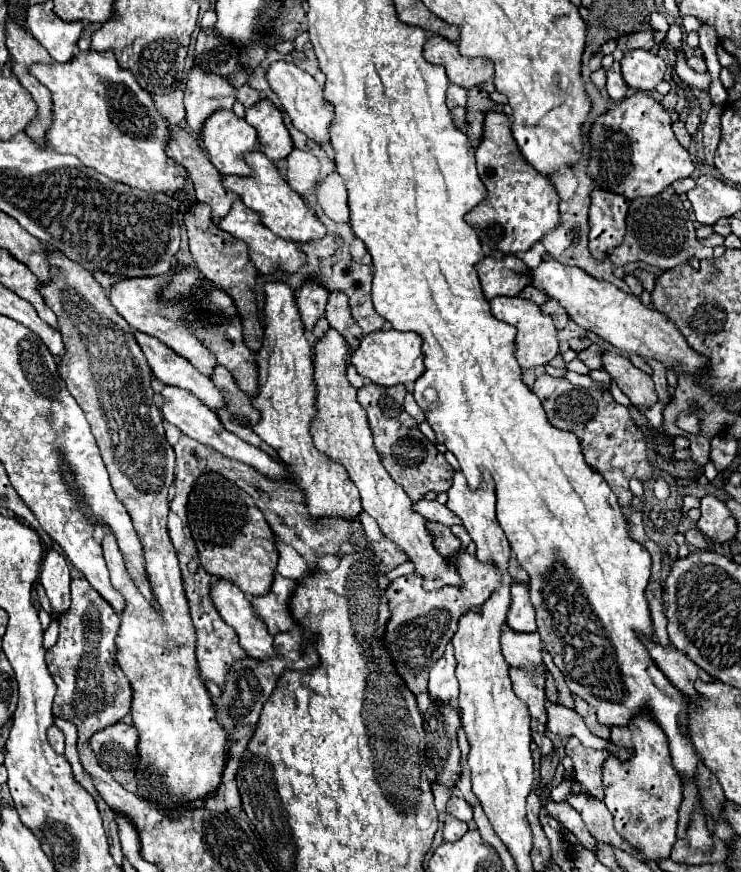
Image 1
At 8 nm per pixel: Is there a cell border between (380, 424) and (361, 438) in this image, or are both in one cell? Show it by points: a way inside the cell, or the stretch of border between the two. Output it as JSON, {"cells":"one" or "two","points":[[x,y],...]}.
{"cells":"two","points":[[357,390],[359,404],[367,413],[375,448],[381,457],[385,470],[387,470],[395,482]]}

